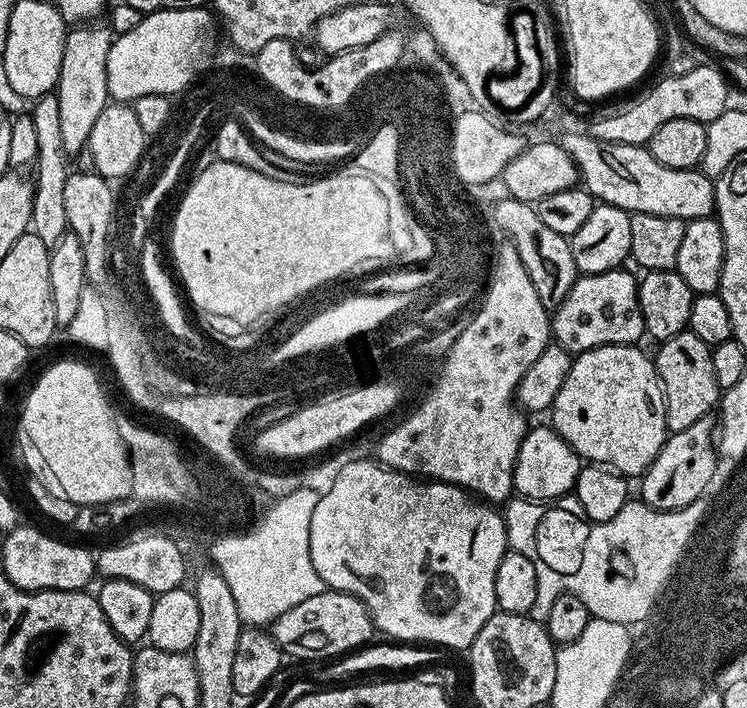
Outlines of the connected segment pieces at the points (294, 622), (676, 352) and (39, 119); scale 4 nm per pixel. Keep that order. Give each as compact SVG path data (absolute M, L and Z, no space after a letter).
M325 590L286 610L286 614L271 622L270 633L280 650L289 657L292 655L300 660L327 661L329 658L340 658L365 647L373 639L371 636L374 636L374 625L371 612L357 596Z
M691 330L674 334L674 338L663 341L657 348L660 349L654 352L654 363L664 388L666 426L669 433L686 430L686 426L694 426L694 422L705 419L708 411L717 407L722 395L722 389L714 378L712 348Z
M54 94L41 96L31 105L30 115L34 122L34 130L38 133L38 154L34 165L34 191L32 193L32 223L30 231L38 234L48 249L58 246L62 238L69 235L70 229L66 218L65 191L66 178L70 171L70 154L66 150L62 138L60 115L58 114L58 98Z

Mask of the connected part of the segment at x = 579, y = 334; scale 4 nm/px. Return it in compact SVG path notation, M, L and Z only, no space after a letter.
M623 267L612 268L593 276L577 275L570 294L556 305L550 316L550 336L567 352L579 354L600 344L630 344L645 339L642 310L638 306L638 280L624 272Z

